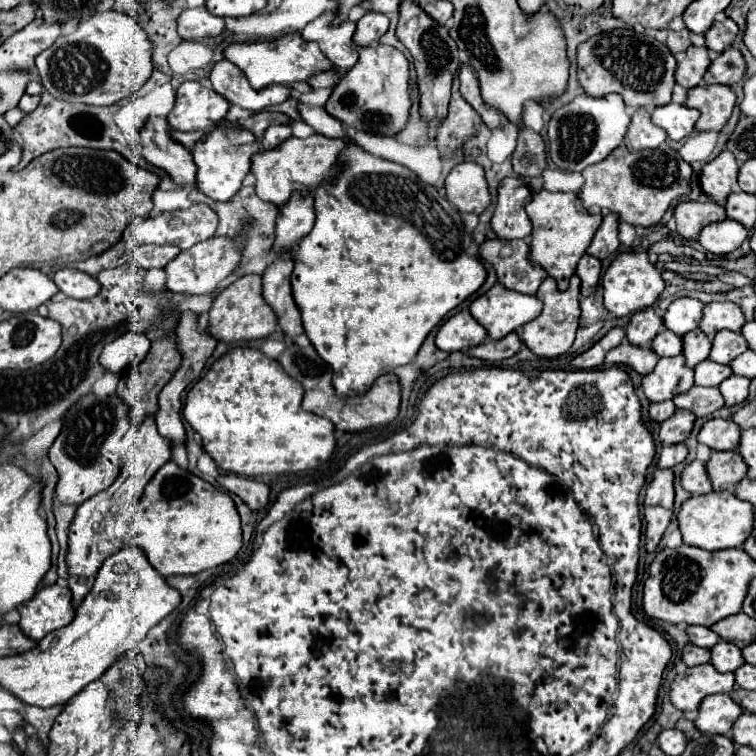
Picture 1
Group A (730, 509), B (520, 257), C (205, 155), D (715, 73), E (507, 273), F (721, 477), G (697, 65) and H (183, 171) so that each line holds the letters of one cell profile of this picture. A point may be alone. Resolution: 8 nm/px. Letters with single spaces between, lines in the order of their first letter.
A
B E
C
D
F
G
H

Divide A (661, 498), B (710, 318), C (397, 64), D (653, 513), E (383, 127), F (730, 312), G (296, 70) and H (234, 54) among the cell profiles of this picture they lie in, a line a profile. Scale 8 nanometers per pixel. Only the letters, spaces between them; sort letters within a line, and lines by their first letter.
A
B F
C E
D
G H

